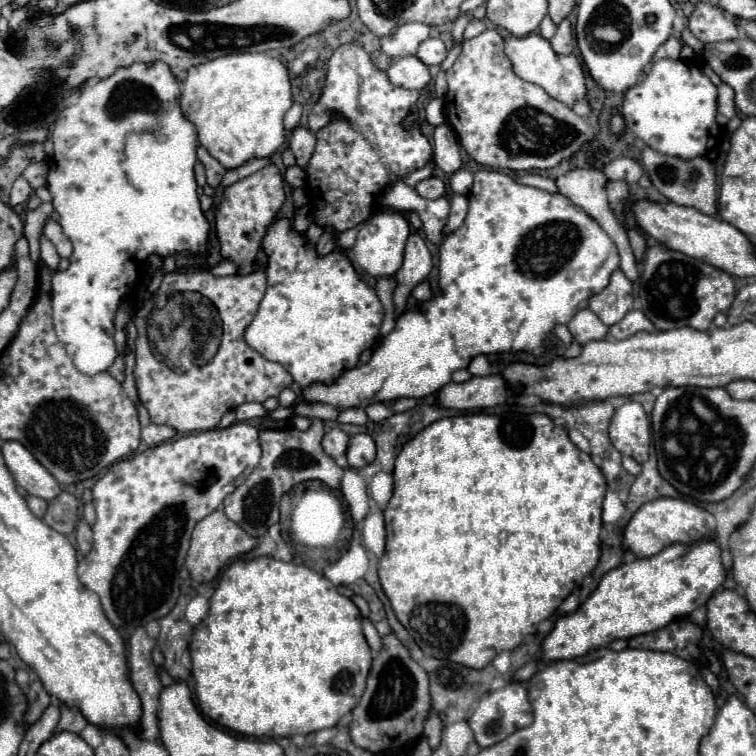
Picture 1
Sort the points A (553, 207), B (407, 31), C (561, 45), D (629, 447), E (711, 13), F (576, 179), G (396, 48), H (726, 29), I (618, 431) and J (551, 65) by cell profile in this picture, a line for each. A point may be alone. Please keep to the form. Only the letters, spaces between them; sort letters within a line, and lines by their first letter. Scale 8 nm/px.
A
B G
C
D I
E H
F
J

